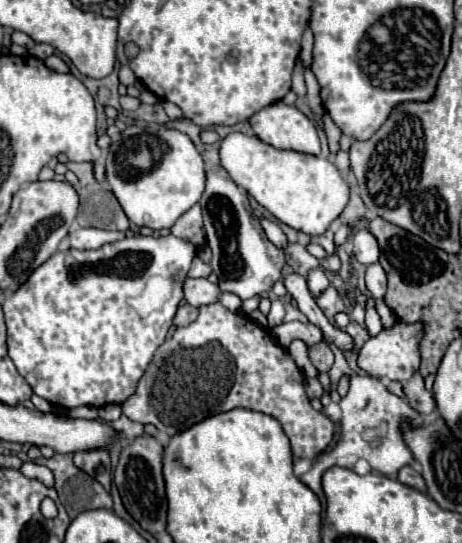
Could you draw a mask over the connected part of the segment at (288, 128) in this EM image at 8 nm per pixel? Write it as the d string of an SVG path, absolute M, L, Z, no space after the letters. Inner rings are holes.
M275 102L275 104L269 104L267 108L259 110L255 116L249 118L249 124L251 124L255 136L273 148L297 150L297 152L305 152L305 154L321 152L317 126L303 112L299 112L295 106L287 106L285 102Z

